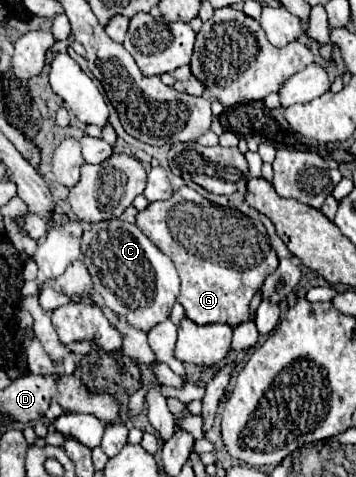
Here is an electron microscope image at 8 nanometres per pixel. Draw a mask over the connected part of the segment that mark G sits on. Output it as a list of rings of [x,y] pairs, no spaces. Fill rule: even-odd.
[[[183,186],[169,200],[153,202],[145,210],[137,214],[135,224],[139,230],[163,252],[167,254],[181,278],[181,294],[179,304],[183,304],[187,318],[195,324],[229,324],[231,328],[249,320],[249,302],[253,294],[263,286],[265,278],[277,268],[277,256],[269,246],[267,232],[259,228],[249,216],[235,208],[223,208],[211,204],[207,198],[197,194],[195,190]]]

